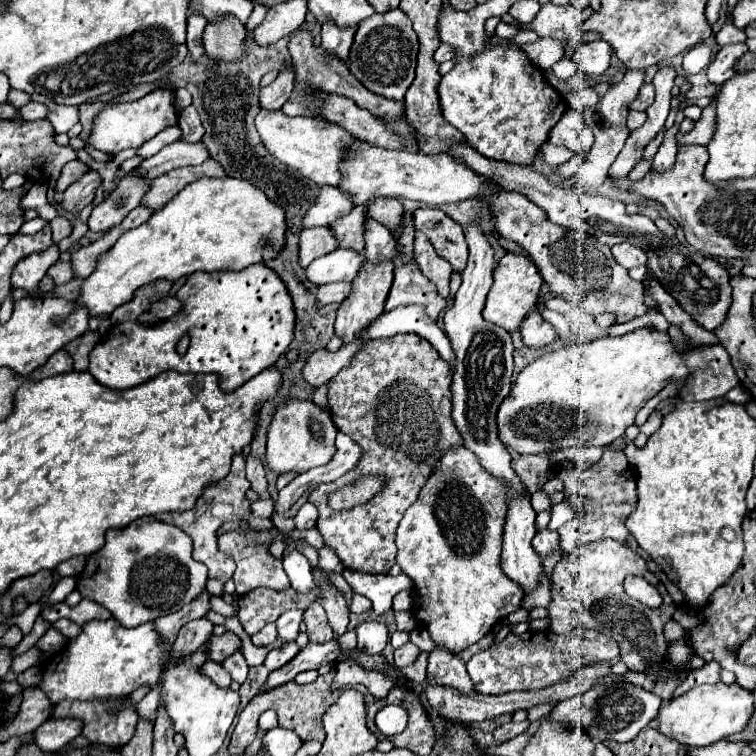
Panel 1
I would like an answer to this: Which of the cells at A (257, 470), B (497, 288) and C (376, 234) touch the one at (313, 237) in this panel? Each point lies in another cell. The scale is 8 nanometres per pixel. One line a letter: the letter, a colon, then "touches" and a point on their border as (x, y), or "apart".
A: apart
B: apart
C: apart

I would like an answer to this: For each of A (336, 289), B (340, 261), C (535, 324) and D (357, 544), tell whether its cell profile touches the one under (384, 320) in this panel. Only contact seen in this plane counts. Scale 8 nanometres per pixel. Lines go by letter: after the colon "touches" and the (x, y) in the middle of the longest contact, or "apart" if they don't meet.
A: apart
B: apart
C: apart
D: touches (420, 336)

